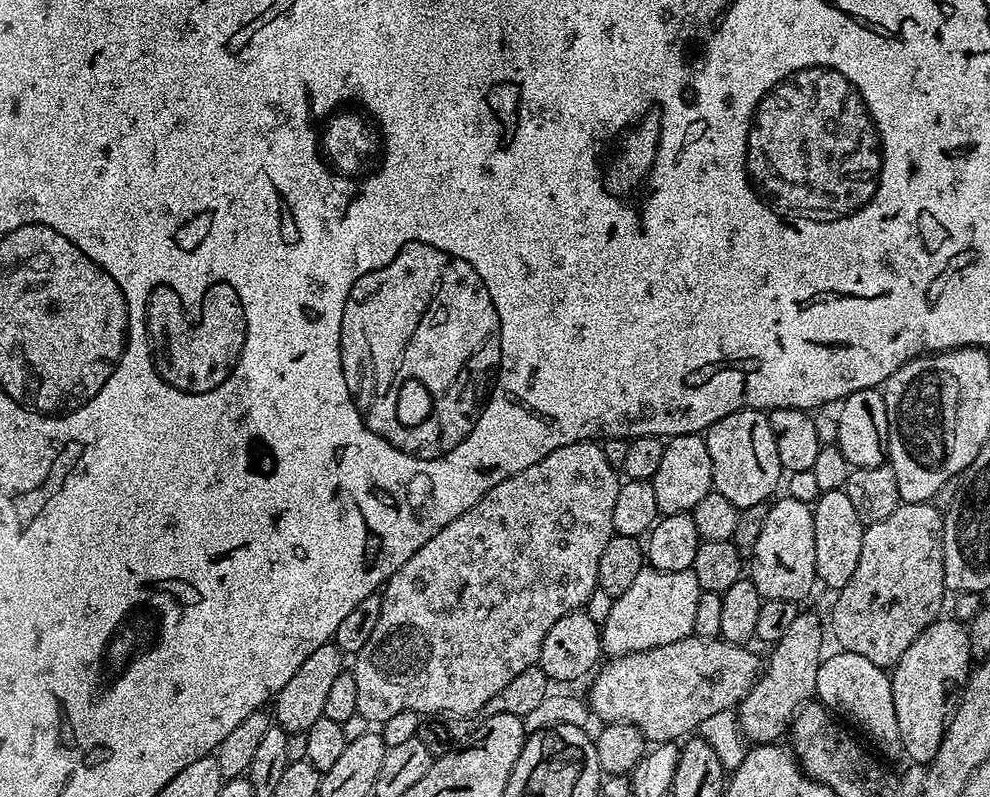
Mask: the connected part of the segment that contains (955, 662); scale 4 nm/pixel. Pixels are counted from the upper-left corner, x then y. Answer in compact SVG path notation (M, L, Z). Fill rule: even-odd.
M937 618L933 624L926 626L926 630L922 630L922 634L918 634L918 638L910 642L910 650L902 654L902 658L890 672L894 694L894 714L898 717L899 747L904 748L905 754L909 756L907 759L911 763L925 766L932 763L944 741L944 729L950 719L948 696L955 697L963 689L974 668L967 627L955 618L944 619Z

